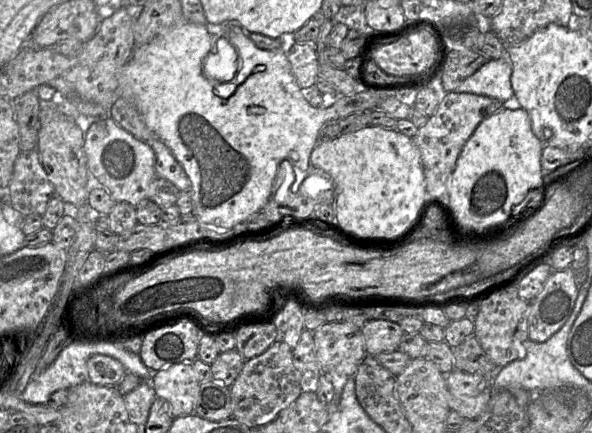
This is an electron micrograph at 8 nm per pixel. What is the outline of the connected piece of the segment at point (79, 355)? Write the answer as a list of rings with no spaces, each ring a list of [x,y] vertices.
[[[76,337],[58,354],[54,362],[39,376],[32,377],[21,398],[31,404],[46,404],[52,393],[61,389],[70,389],[88,381],[87,360],[98,354],[92,346],[82,345]]]

